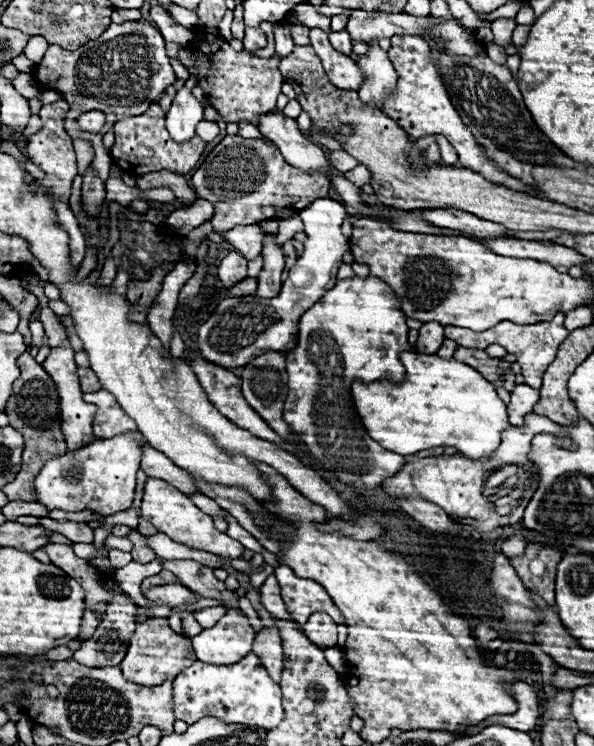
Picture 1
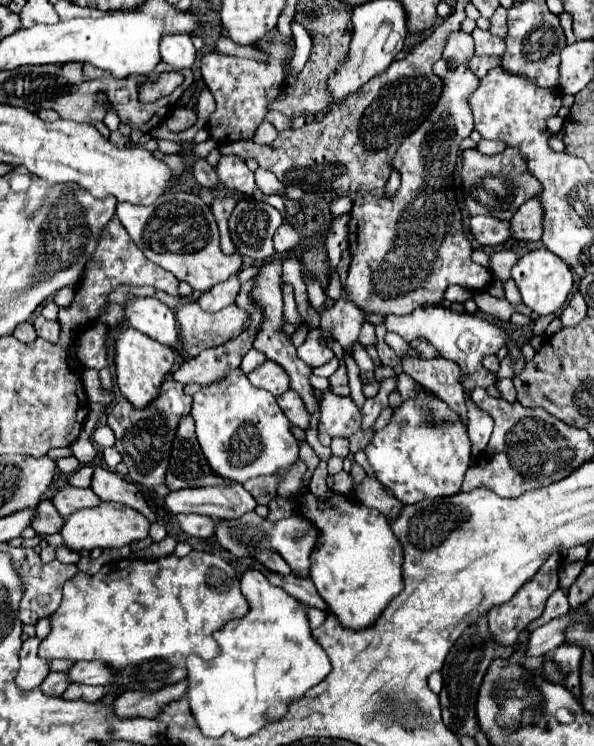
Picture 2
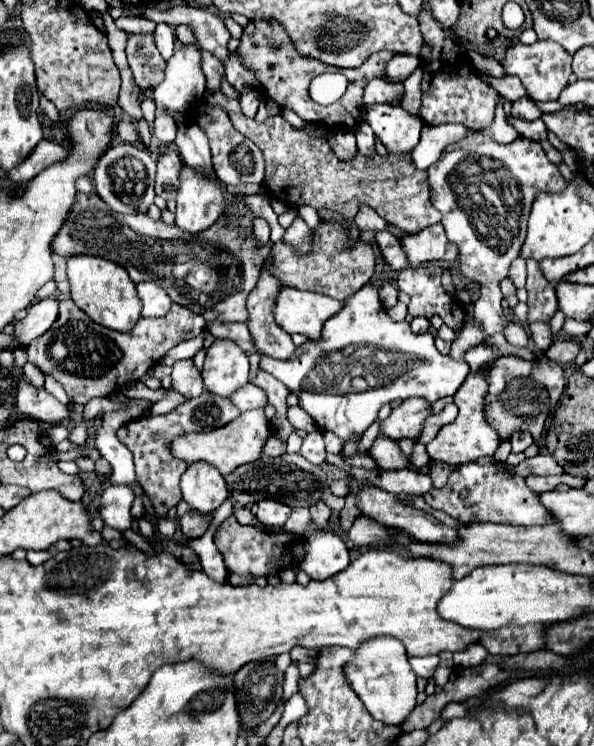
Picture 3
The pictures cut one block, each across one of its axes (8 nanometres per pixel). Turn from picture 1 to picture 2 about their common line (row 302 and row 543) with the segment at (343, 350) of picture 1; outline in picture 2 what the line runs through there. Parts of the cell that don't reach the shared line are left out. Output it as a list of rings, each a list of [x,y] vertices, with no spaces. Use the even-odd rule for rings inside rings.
[[[296,460],[290,468],[278,472],[278,496],[298,504],[300,516],[306,516],[318,528],[318,548],[310,558],[310,578],[318,594],[328,604],[328,612],[338,616],[346,628],[366,628],[382,614],[386,604],[404,588],[402,582],[402,544],[394,536],[390,522],[374,508],[366,508],[354,496],[332,496],[320,500],[304,480],[308,466]]]

